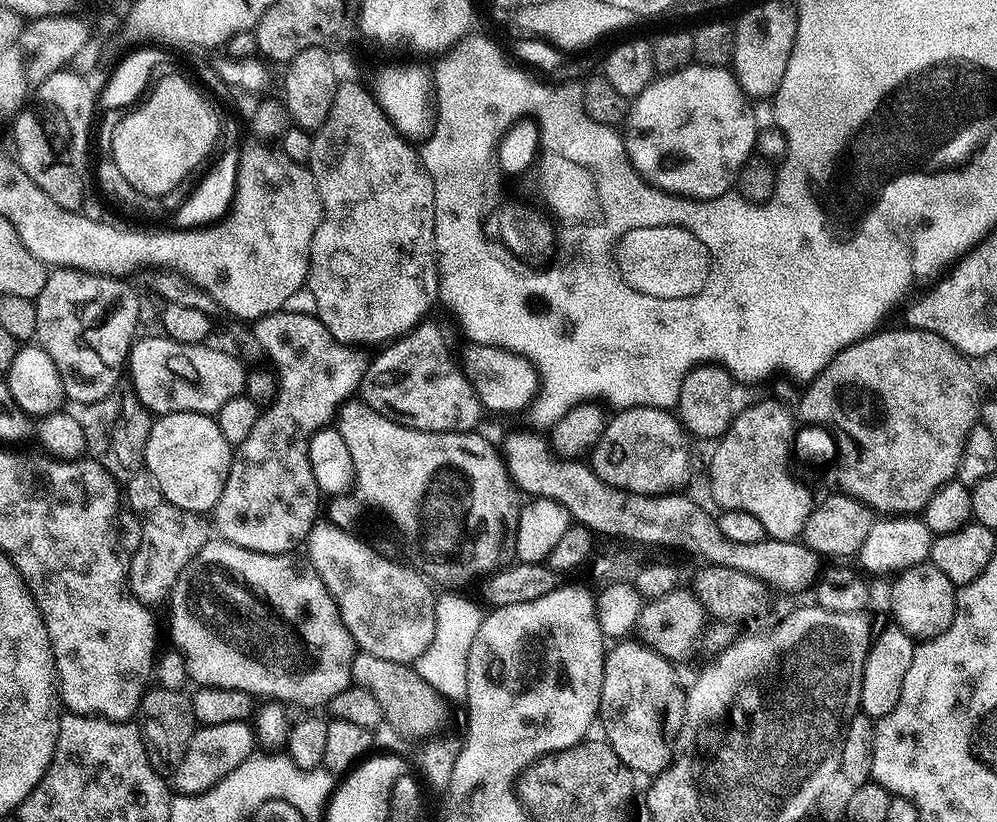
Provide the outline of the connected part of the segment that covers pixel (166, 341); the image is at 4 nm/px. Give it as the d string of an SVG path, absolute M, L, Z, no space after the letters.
M157 334L137 339L128 354L127 375L132 375L130 387L147 408L157 417L171 412L203 412L215 414L230 398L244 391L246 368L235 355L208 348L207 343L183 344Z

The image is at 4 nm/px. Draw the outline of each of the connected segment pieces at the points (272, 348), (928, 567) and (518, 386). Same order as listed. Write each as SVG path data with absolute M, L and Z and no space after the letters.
M292 311L271 312L255 321L254 327L267 359L272 359L271 367L278 373L281 393L285 397L296 396L296 400L281 399L280 412L261 411L258 422L254 422L254 430L250 430L250 438L246 438L246 442L242 442L232 453L226 486L222 486L222 498L218 498L214 509L214 528L220 531L217 532L219 539L262 554L291 553L296 550L292 548L299 544L301 547L302 542L307 541L310 530L318 522L319 516L316 515L320 512L322 493L314 482L314 470L310 470L308 440L318 429L335 421L336 409L364 381L366 367L366 360L356 353L359 351L337 342L334 334L326 330L316 315L308 313L307 316L304 312Z
M931 562L915 564L895 577L892 584L892 593L888 596L888 604L892 607L892 616L895 627L902 629L904 633L917 641L932 640L950 622L954 622L954 610L956 609L957 585L942 574Z
M469 343L462 355L462 367L480 399L481 409L492 412L520 412L531 409L540 390L540 375L531 359L505 348Z

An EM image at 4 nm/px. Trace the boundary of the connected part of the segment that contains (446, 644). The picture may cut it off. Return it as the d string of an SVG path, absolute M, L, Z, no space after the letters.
M448 590L445 596L436 596L434 606L434 638L430 646L417 660L414 667L417 674L427 682L437 695L445 701L460 700L467 701L466 694L466 666L470 658L470 646L474 646L474 634L478 634L478 626L482 626L486 612L479 603L467 600L459 596L459 591Z

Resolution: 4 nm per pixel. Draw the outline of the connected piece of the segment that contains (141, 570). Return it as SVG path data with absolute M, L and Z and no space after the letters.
M167 502L143 517L144 525L140 528L140 541L136 544L136 553L133 554L132 560L130 556L126 564L127 591L131 592L140 603L149 606L157 606L156 604L160 603L163 605L171 597L172 587L178 582L182 570L186 570L186 566L196 557L198 550L202 550L202 546L210 539L210 524L204 520L207 519L201 513L182 510Z

